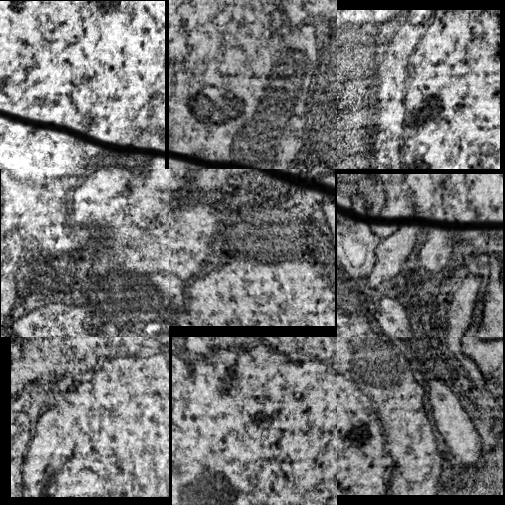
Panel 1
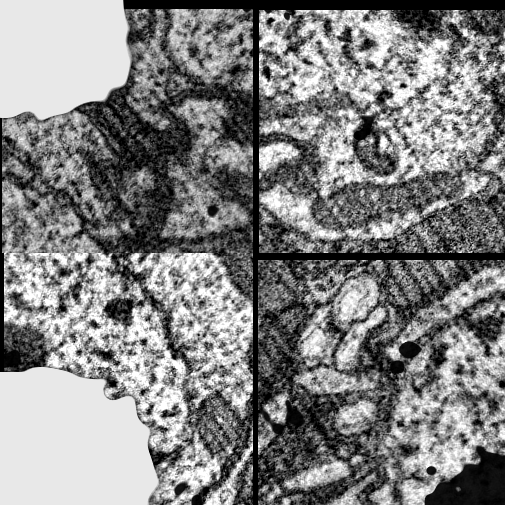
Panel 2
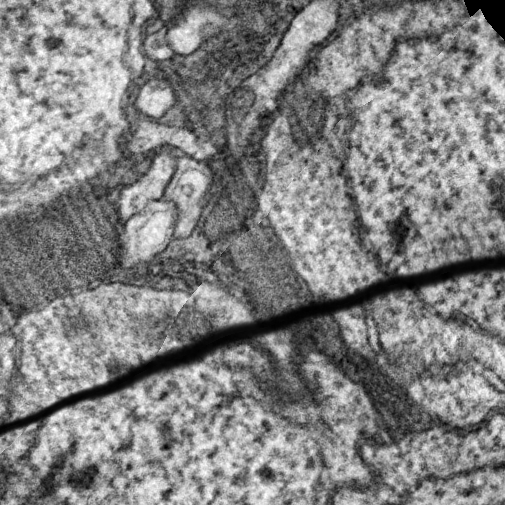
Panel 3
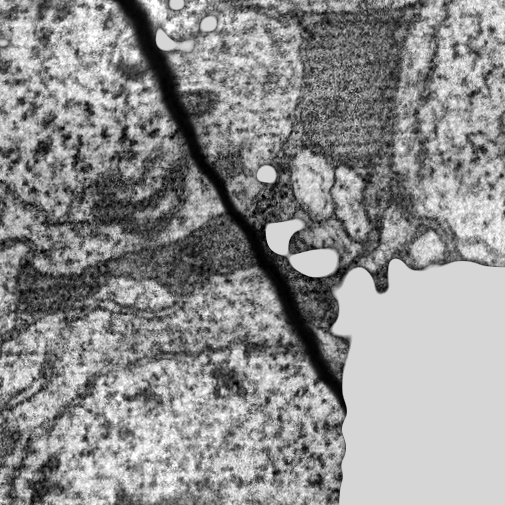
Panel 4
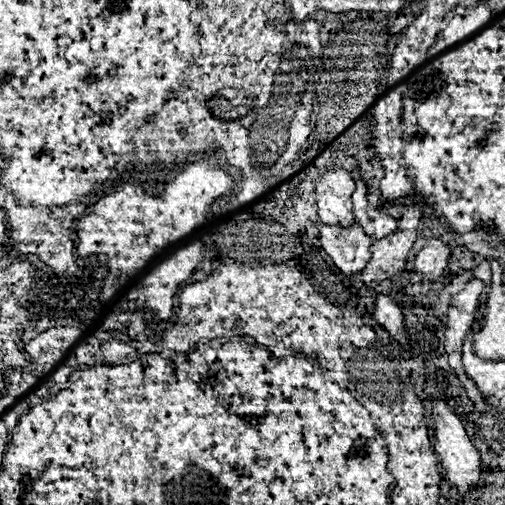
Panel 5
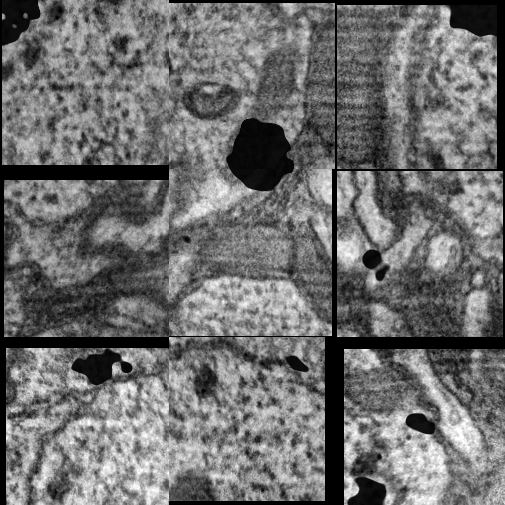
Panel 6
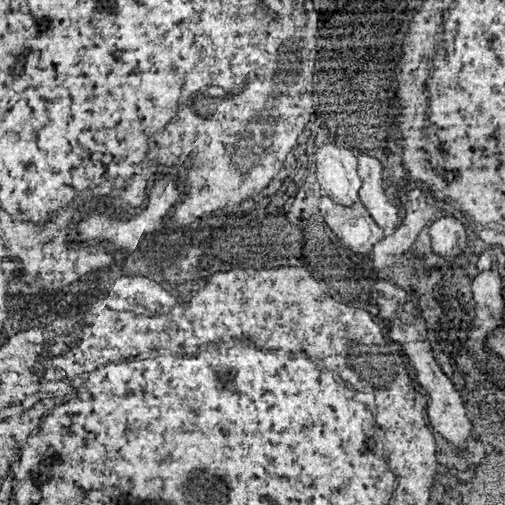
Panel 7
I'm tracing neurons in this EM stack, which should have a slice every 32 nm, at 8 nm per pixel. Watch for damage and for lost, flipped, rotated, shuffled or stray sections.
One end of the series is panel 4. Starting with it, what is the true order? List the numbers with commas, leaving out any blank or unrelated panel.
4, 3, 7, 6, 2, 1, 5

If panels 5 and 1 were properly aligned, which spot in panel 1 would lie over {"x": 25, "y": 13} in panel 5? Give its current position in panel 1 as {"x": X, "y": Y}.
{"x": 23, "y": 18}

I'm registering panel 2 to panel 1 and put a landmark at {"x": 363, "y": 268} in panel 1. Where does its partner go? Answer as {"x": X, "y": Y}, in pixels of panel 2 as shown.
{"x": 300, "y": 363}

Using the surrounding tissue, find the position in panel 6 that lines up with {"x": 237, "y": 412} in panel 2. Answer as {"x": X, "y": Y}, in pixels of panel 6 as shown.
{"x": 380, "y": 369}

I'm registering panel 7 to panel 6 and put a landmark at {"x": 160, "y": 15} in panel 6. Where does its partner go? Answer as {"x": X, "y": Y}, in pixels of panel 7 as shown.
{"x": 163, "y": 25}

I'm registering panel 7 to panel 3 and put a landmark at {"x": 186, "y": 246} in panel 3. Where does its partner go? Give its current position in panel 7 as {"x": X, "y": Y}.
{"x": 310, "y": 196}

